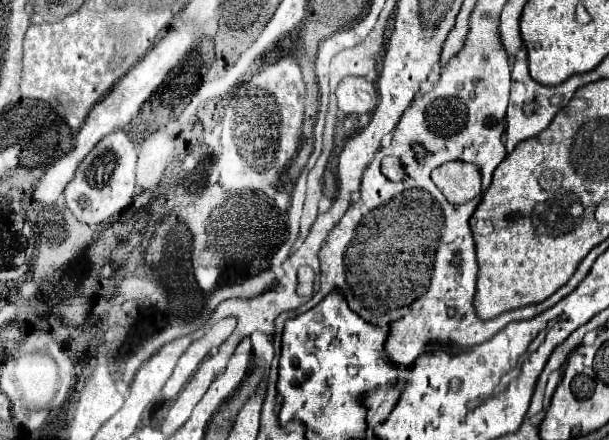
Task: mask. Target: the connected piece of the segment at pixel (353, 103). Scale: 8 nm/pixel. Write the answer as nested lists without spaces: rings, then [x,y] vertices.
[[[345,77],[337,87],[337,103],[345,115],[371,113],[379,103],[379,93],[365,77]]]

